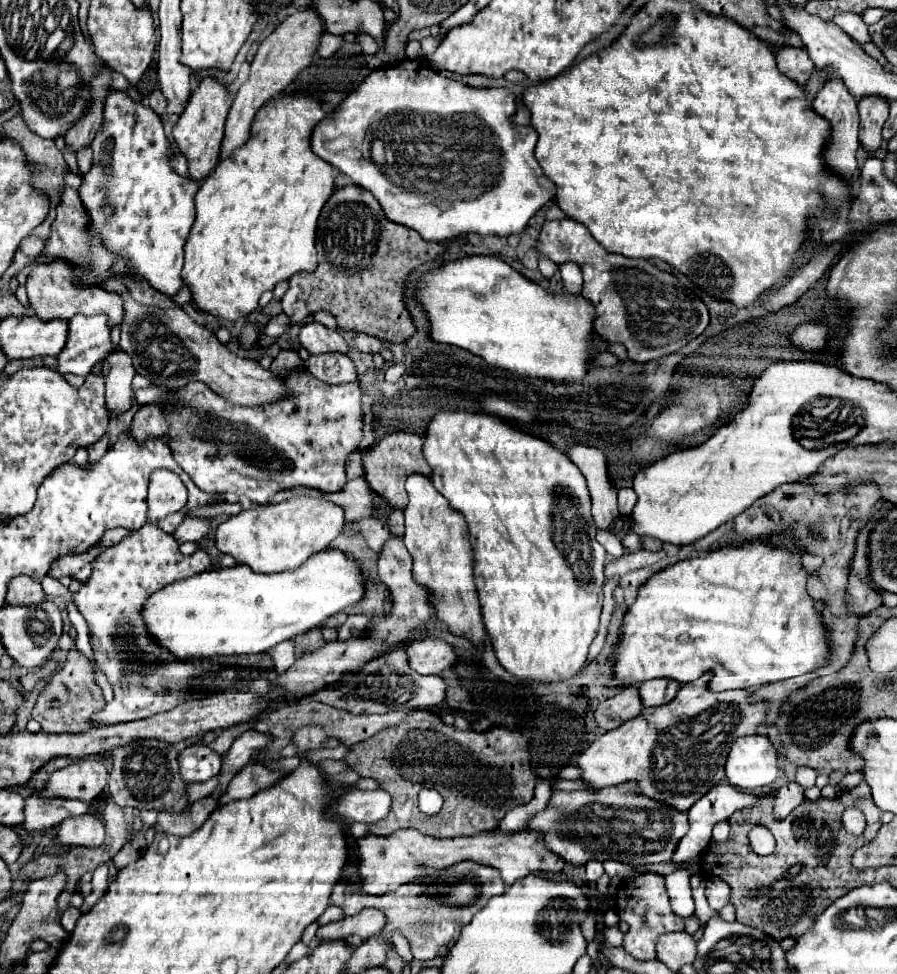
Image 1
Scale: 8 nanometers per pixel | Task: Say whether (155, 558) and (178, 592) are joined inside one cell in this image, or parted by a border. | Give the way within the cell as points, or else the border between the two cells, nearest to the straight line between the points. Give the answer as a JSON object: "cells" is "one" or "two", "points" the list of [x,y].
{"cells":"two","points":[[143,610],[148,598],[168,586],[168,584],[173,584],[178,580],[185,580],[210,569]]}

